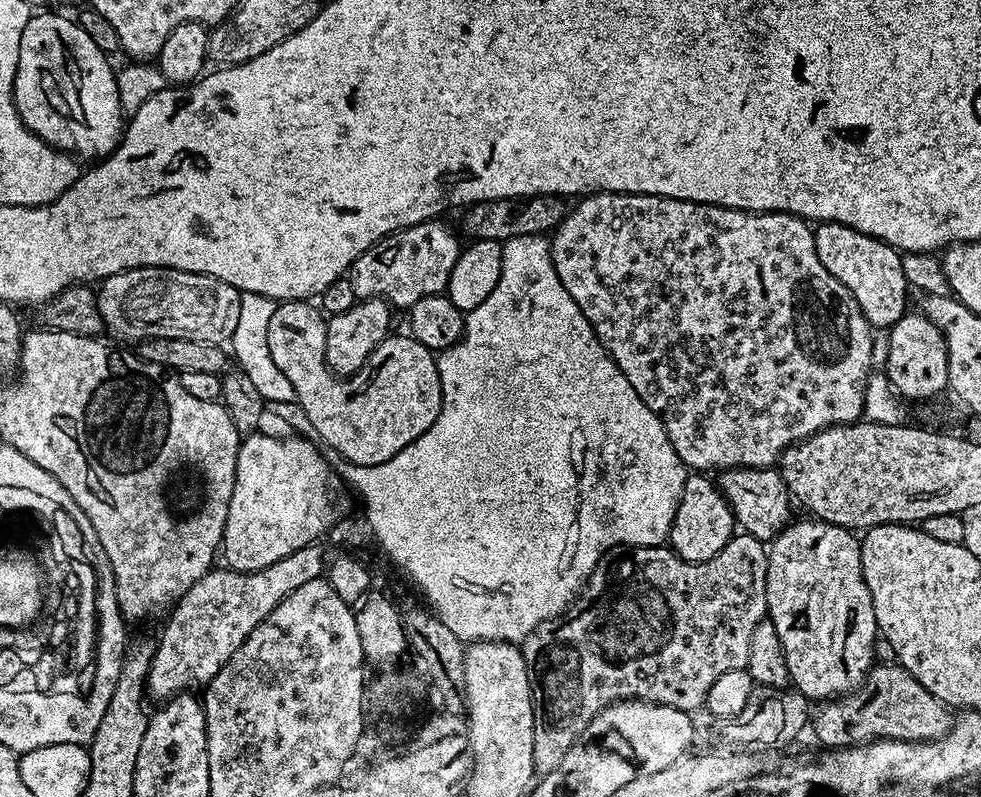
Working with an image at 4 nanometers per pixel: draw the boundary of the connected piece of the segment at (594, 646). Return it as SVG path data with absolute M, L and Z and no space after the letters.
M747 534L733 535L731 542L714 558L706 562L686 562L668 546L645 548L643 546L621 546L604 553L596 569L590 573L583 592L568 605L568 609L553 620L534 626L534 630L522 641L524 661L528 664L528 677L532 683L532 705L534 706L534 766L537 773L555 774L566 758L566 750L574 746L580 735L590 726L592 719L604 708L617 704L620 700L645 700L651 704L661 704L677 708L683 712L695 713L695 708L703 709L708 702L710 686L730 670L747 668L750 658L750 638L754 630L768 614L766 602L766 574L768 573L768 549L765 541Z

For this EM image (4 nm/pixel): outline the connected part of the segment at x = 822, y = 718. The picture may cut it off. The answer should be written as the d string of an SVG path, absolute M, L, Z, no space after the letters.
M889 662L889 664L877 663L870 669L870 671L868 671L868 677L866 677L866 679L864 679L864 681L852 692L848 693L846 696L837 696L827 702L821 703L819 708L820 713L818 713L817 716L815 713L810 728L811 731L816 731L817 738L824 743L823 747L828 750L833 748L854 748L857 744L868 744L872 740L941 740L941 738L943 738L943 736L954 726L954 716L950 711L949 705L944 704L934 694L930 694L930 690L926 690L922 686L922 682L918 682L918 678L914 678L914 674L910 674L902 667L902 665L895 662Z

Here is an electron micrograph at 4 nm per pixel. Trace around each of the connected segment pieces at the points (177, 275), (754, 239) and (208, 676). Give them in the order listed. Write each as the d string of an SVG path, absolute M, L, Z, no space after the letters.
M131 268L113 276L107 276L98 288L100 317L104 319L105 329L114 335L124 335L128 340L143 342L153 336L162 338L194 338L209 340L212 344L223 345L231 341L234 326L238 321L241 293L215 280L213 276L203 276L197 272L179 272L173 268Z
M594 192L585 195L577 204L580 205L573 212L571 209L565 215L563 222L554 229L550 236L550 255L554 262L556 276L562 282L562 286L566 286L570 298L574 298L574 302L578 302L578 310L582 310L582 314L586 314L594 334L600 339L602 346L618 366L618 370L622 370L622 374L626 374L626 378L630 382L630 386L634 386L638 398L642 398L642 402L646 402L646 406L650 406L650 410L654 410L657 419L663 422L666 434L670 438L678 458L682 458L685 468L689 470L771 468L779 461L780 455L797 440L804 440L824 428L832 428L835 424L855 424L864 416L864 395L869 375L874 368L872 365L874 329L862 314L858 302L854 302L854 294L850 294L850 290L846 290L846 286L842 286L842 282L838 282L838 278L834 278L834 274L830 274L830 270L826 270L826 266L822 266L816 249L816 233L810 227L809 221L792 216L789 212L743 212L737 208L719 208L713 204L695 204L689 200L666 198L665 196L637 196L630 192Z
M317 542L302 546L302 550L278 558L278 562L266 566L266 570L234 572L227 566L216 566L198 578L198 582L176 601L164 633L155 641L156 653L148 672L147 695L151 699L153 696L156 702L167 702L182 692L209 684L278 602L290 598L298 586L306 586L306 582L314 582L325 575L330 556L324 553L322 545Z

